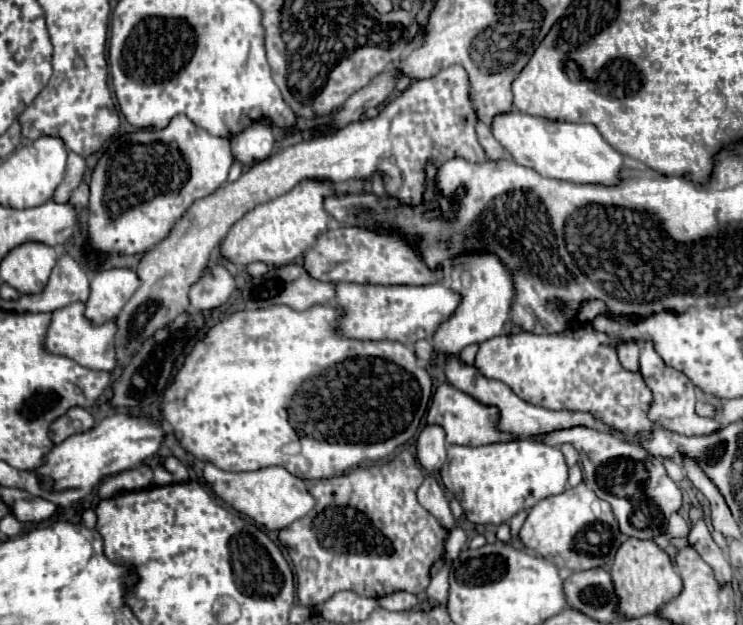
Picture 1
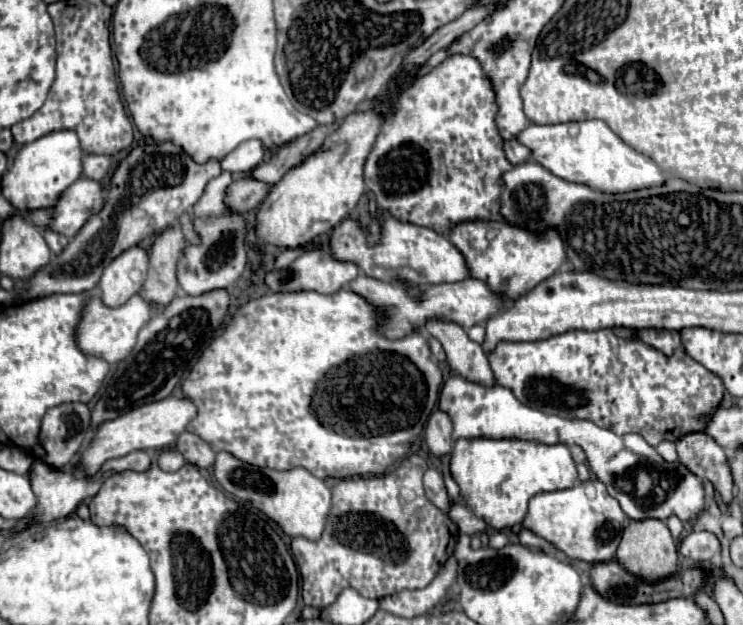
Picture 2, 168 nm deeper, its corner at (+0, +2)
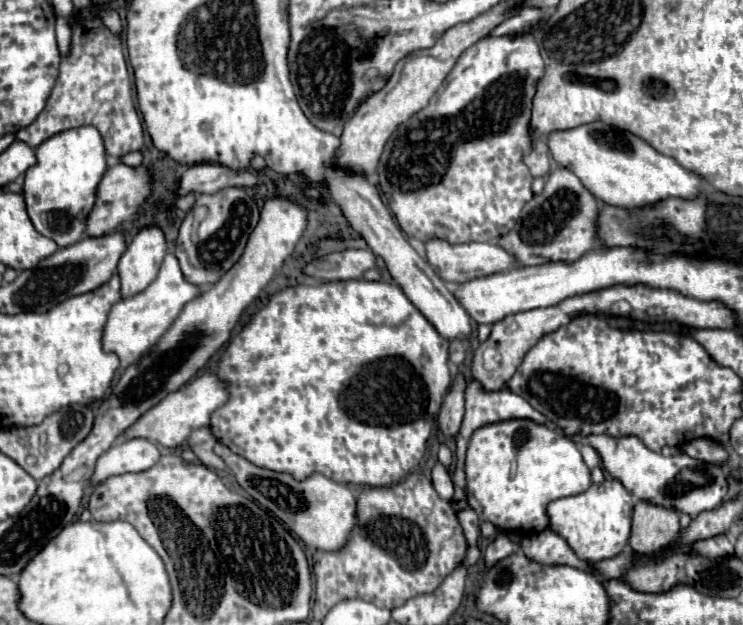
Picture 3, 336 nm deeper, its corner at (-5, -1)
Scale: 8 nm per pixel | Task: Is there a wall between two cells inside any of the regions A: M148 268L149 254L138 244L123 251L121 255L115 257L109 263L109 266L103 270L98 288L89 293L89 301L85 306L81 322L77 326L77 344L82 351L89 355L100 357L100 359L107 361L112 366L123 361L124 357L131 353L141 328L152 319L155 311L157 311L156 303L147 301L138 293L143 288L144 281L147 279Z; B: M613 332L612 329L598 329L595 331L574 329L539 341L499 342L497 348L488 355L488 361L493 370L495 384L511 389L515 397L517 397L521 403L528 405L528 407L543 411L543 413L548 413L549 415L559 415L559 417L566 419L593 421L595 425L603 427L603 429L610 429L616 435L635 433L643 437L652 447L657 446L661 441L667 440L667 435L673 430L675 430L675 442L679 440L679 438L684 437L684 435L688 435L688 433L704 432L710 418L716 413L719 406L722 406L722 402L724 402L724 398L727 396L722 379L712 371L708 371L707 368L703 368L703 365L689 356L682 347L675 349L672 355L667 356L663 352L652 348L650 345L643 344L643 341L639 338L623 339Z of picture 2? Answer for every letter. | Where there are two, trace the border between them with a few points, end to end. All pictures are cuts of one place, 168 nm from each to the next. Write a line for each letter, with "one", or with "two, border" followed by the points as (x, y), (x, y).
A: two, border (99, 287), (102, 302), (114, 307), (122, 304), (133, 294), (137, 293)
B: one

